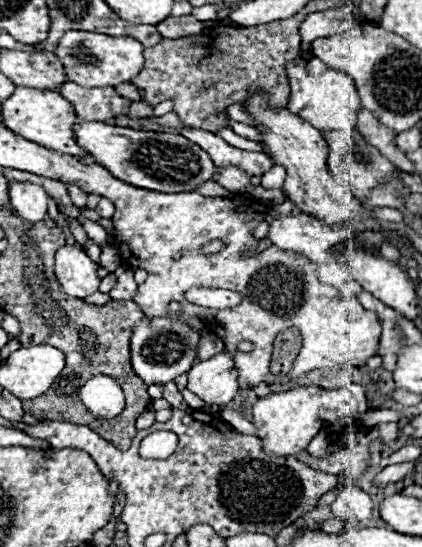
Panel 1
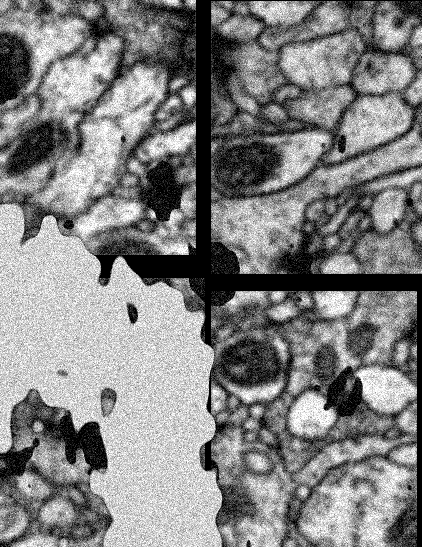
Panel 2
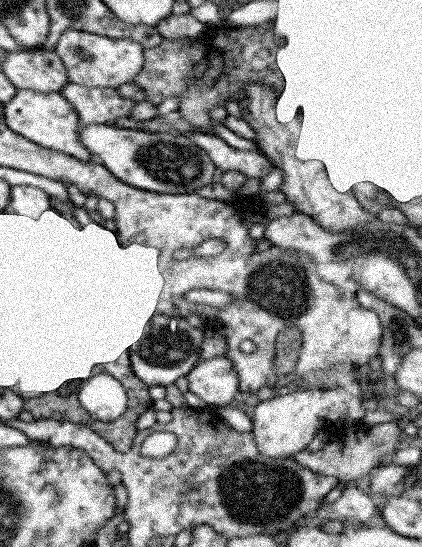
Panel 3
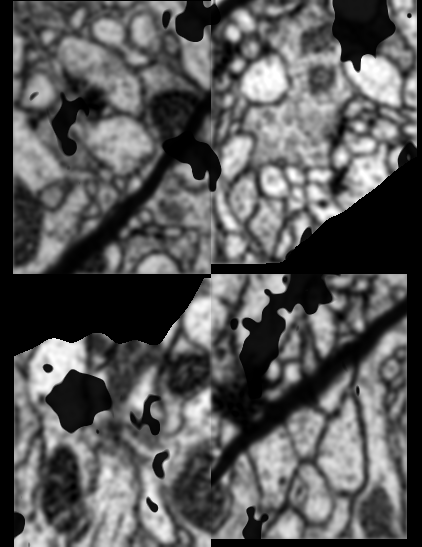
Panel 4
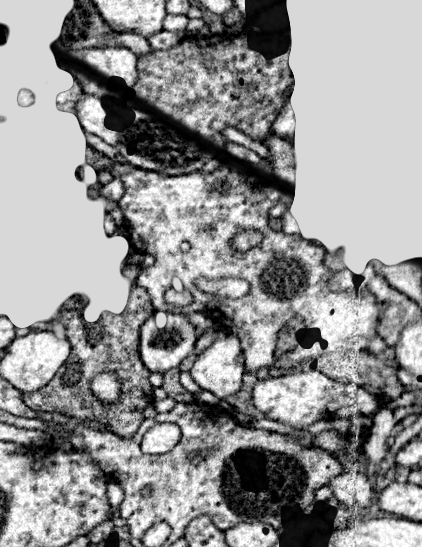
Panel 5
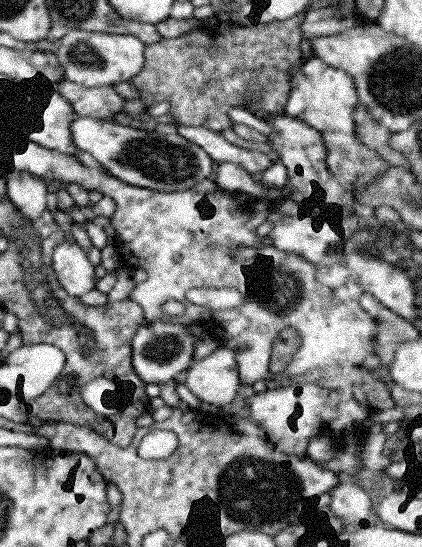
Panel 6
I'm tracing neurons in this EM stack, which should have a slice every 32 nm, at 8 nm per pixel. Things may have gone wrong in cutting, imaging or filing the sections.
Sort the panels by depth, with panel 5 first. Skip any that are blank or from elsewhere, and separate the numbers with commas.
5, 6, 1, 3, 2, 4

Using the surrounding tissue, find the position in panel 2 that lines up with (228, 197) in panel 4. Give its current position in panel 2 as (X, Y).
(415, 185)

